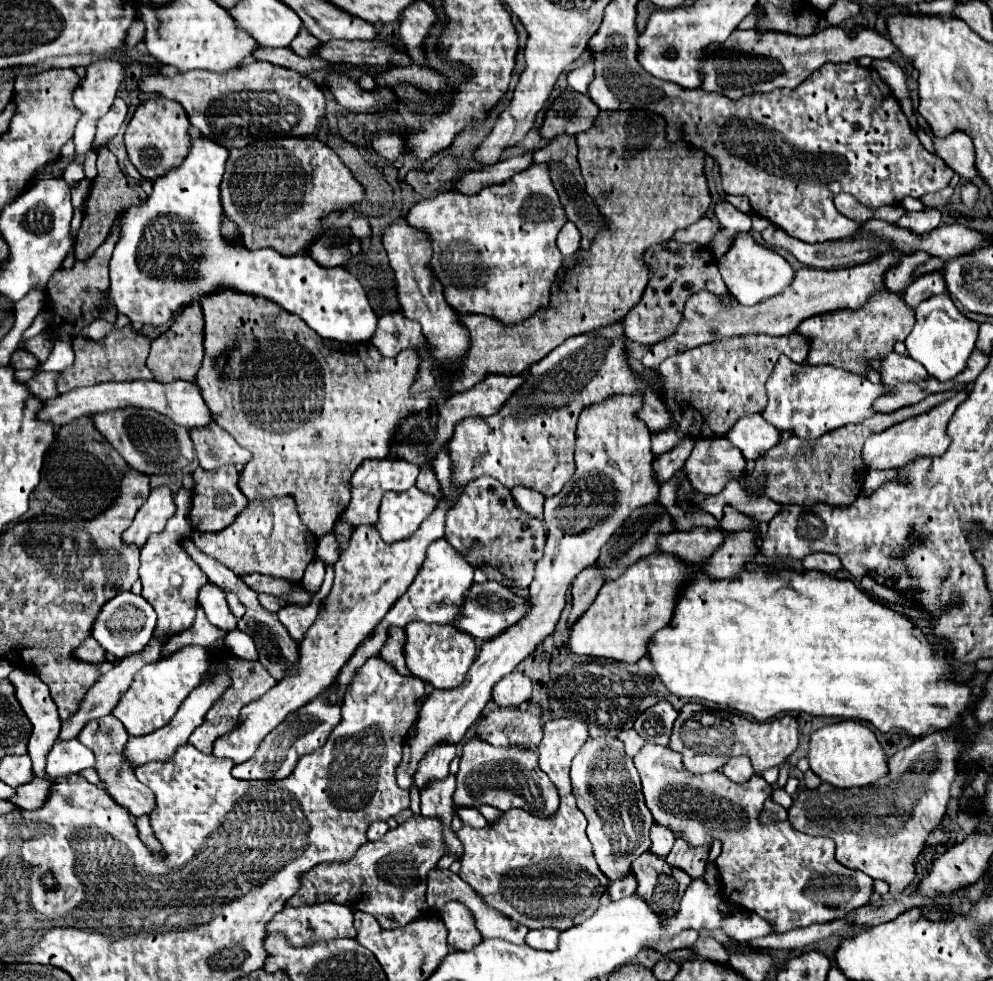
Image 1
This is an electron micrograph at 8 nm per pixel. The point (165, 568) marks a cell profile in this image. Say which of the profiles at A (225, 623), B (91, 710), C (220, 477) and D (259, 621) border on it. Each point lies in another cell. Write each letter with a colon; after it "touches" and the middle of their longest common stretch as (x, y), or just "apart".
A: touches (198, 592)
B: touches (159, 639)
C: touches (189, 512)
D: touches (191, 557)

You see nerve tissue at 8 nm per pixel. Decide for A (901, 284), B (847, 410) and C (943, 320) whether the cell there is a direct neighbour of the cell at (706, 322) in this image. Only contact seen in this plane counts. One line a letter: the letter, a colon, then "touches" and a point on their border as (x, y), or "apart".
A: touches (887, 271)
B: apart
C: apart

